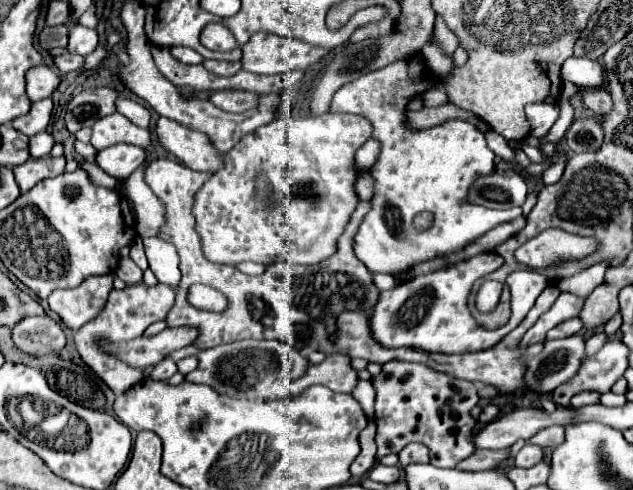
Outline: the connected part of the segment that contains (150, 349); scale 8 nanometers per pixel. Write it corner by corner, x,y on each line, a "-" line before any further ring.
167,327
159,335
153,337
137,337
133,341
105,345
105,351
113,351
119,359
127,361
133,367
147,369
155,365
159,359
167,357
171,351
193,345
199,337
197,327

